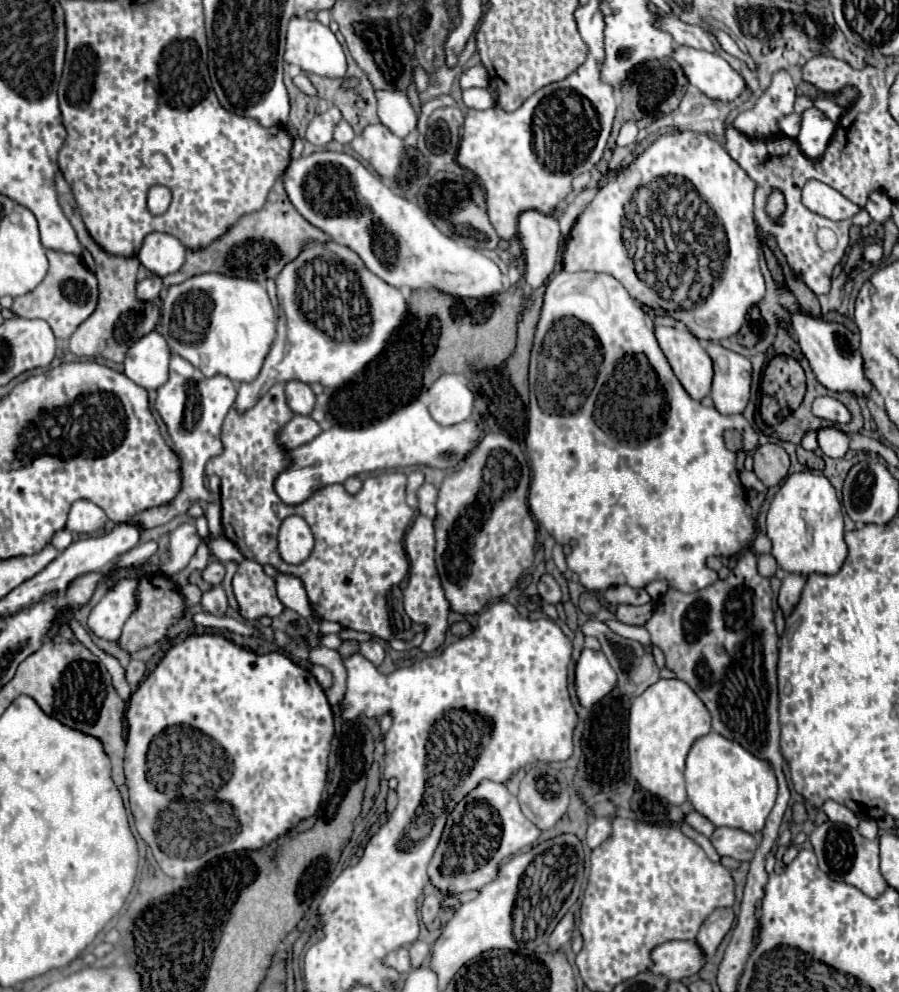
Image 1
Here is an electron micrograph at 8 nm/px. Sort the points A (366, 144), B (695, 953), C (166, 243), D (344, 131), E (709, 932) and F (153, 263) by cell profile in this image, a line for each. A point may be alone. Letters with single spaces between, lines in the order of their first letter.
A
B
C F
D
E

